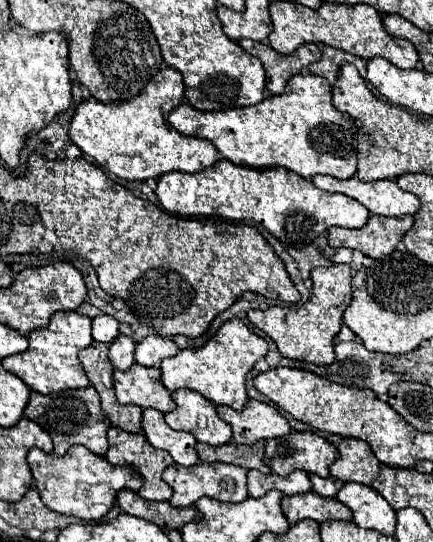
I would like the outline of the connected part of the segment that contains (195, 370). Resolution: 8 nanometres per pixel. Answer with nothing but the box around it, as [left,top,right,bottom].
[161,319,267,409]

